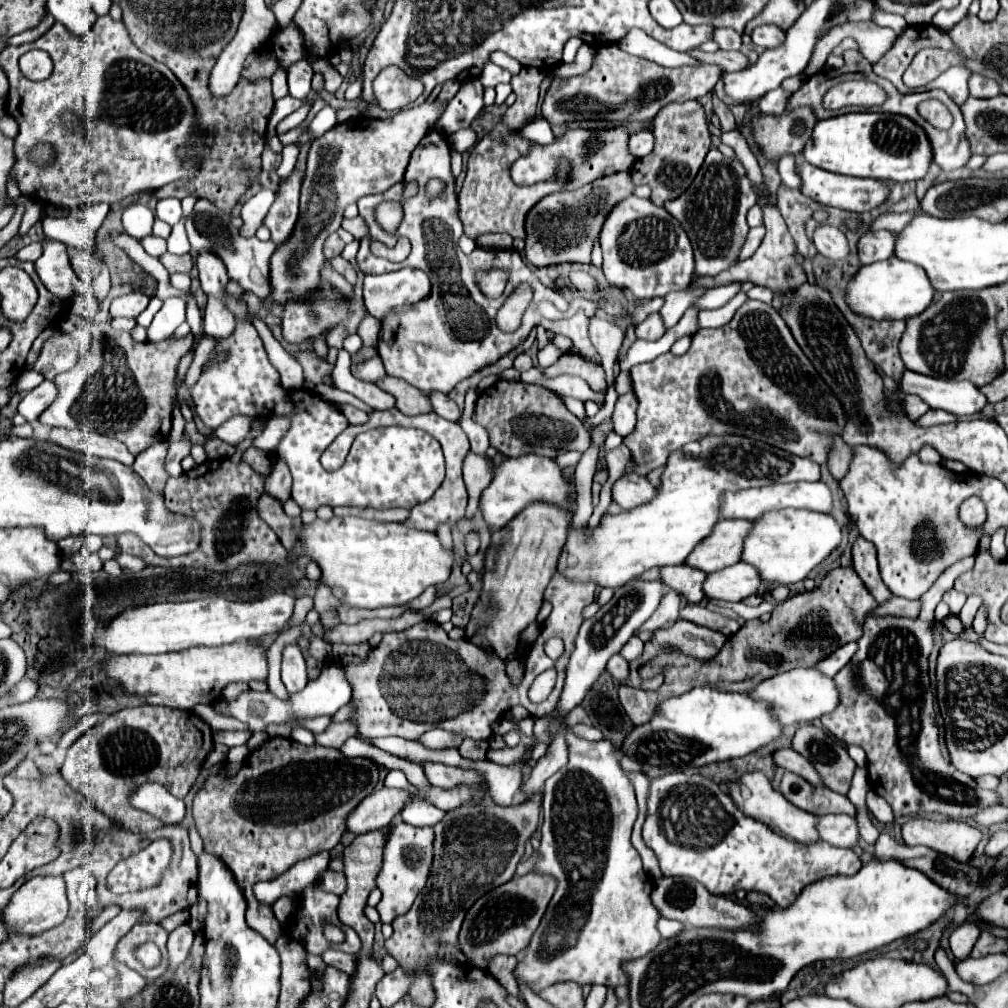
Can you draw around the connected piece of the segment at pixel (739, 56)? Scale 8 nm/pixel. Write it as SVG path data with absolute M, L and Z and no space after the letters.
M696 48L691 56L699 61L719 65L726 72L740 71L749 65L749 59L739 51L703 52Z

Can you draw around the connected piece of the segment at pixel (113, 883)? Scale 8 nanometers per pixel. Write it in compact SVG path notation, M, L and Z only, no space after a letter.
M155 839L137 855L119 861L107 875L107 889L111 893L135 893L151 889L159 883L171 863L171 843Z

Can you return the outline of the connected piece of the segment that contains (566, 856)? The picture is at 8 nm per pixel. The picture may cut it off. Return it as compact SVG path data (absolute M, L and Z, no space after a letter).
M573 733L567 737L569 741L569 761L565 767L561 767L555 775L551 775L547 781L545 781L545 787L543 787L543 825L541 825L541 845L539 845L539 859L533 867L533 873L541 873L541 875L549 875L557 881L557 891L549 903L549 909L539 925L539 929L535 931L533 939L531 939L531 947L529 951L525 953L523 961L519 961L519 967L515 967L515 975L521 975L521 979L537 993L539 989L547 987L547 985L553 985L553 983L559 983L559 981L575 981L579 985L593 985L593 983L599 983L599 985L629 985L629 975L623 971L623 963L627 961L633 961L633 959L641 959L641 955L647 955L649 951L653 951L659 943L661 943L661 933L657 929L657 923L661 919L661 913L653 907L651 903L651 889L653 889L653 881L651 877L643 871L641 867L641 857L637 853L637 849L631 845L631 829L633 829L633 823L637 819L637 803L635 803L635 791L633 791L633 785L627 777L627 773L621 769L619 765L619 755L617 755L617 749L613 747L613 743L609 743L607 739L603 741L597 741L597 743L591 743L591 741L585 741L585 739L579 739L575 737Z

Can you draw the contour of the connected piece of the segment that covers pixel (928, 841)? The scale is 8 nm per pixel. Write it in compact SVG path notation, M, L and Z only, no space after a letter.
M913 819L903 823L901 831L907 845L927 845L961 861L967 861L973 855L981 839L979 829L966 822L952 820Z

